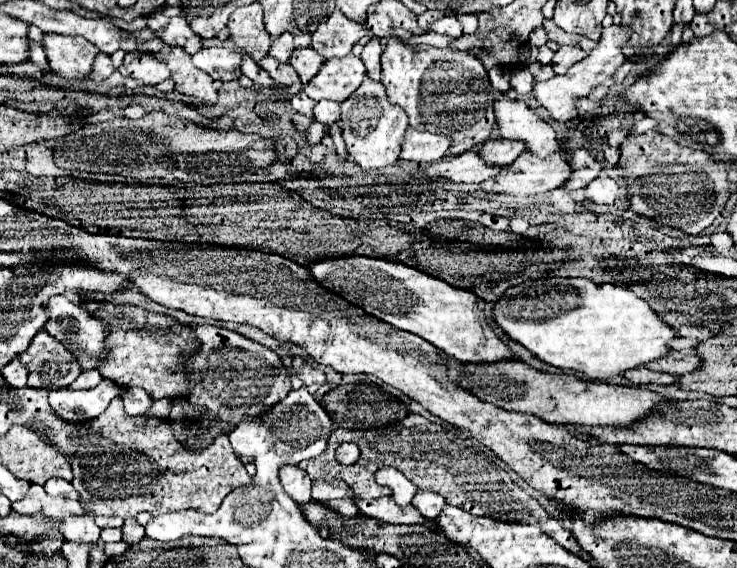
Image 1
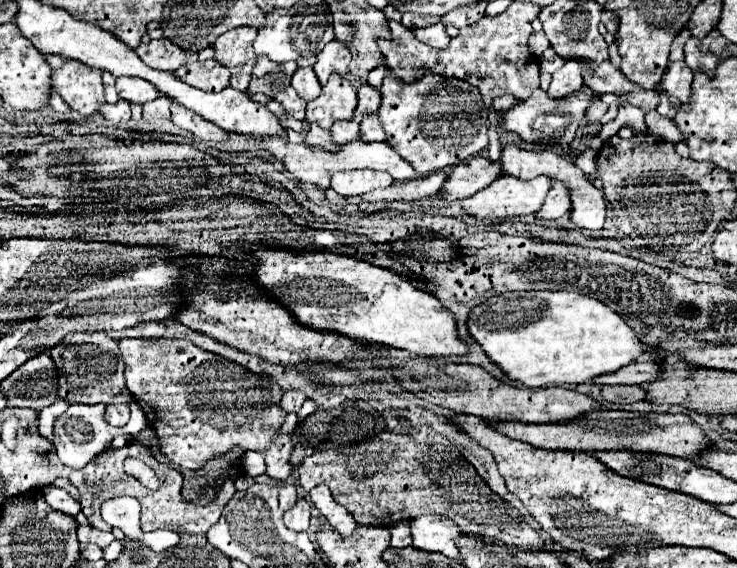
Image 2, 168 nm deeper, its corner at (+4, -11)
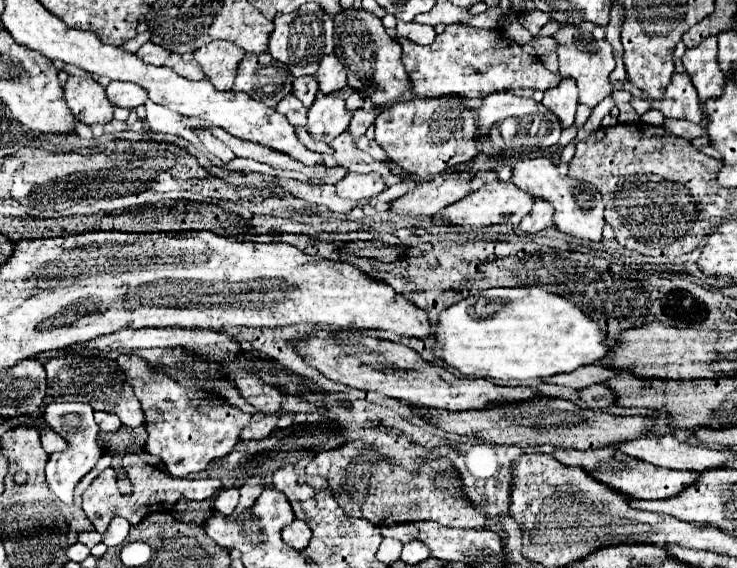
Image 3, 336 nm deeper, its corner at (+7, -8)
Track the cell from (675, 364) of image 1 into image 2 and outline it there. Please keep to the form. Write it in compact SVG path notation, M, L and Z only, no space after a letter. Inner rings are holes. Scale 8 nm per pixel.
M634 361L632 365L622 367L622 371L614 371L610 375L602 375L598 377L594 383L604 383L604 385L648 385L654 383L660 375L658 369L660 365L654 361Z

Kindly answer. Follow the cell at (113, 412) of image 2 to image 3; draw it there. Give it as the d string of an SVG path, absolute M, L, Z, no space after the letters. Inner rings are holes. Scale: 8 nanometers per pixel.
M95 412L95 422L97 422L101 432L115 432L121 428L119 418L115 414L109 414L109 412Z

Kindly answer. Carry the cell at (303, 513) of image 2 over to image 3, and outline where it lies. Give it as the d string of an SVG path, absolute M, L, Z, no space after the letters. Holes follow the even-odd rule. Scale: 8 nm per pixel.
M293 520L287 528L283 528L281 536L283 536L283 542L293 550L305 550L311 540L311 530L301 520Z

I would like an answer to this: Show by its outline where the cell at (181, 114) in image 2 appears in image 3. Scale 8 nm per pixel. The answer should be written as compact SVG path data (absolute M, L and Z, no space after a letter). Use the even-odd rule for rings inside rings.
M197 130L197 136L201 138L201 142L205 144L205 148L215 156L215 158L219 158L223 164L229 164L231 160L235 160L235 154L221 142L221 140L217 140L211 132L205 132L205 130Z

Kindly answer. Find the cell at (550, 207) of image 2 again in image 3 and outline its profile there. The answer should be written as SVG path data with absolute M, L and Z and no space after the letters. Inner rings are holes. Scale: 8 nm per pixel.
M535 200L531 212L521 220L519 230L523 234L537 234L551 226L551 216L553 216L551 206L545 204L545 200Z

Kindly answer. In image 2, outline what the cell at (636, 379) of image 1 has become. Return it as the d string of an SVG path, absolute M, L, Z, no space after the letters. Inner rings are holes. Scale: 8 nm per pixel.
M602 385L602 395L610 403L636 403L646 399L646 389L636 385Z

